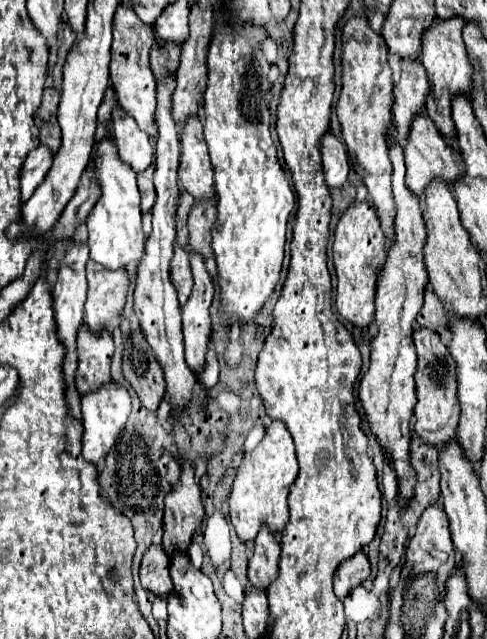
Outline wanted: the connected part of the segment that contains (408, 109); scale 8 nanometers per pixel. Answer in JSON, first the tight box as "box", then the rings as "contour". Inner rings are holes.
{"box":[392,59,430,137],"contour":[[[402,59],[402,75],[400,75],[400,81],[394,83],[394,99],[392,99],[392,119],[396,125],[398,137],[406,137],[412,119],[420,111],[424,111],[424,95],[428,93],[428,89],[430,85],[428,85],[428,77],[422,63],[418,59]]]}

